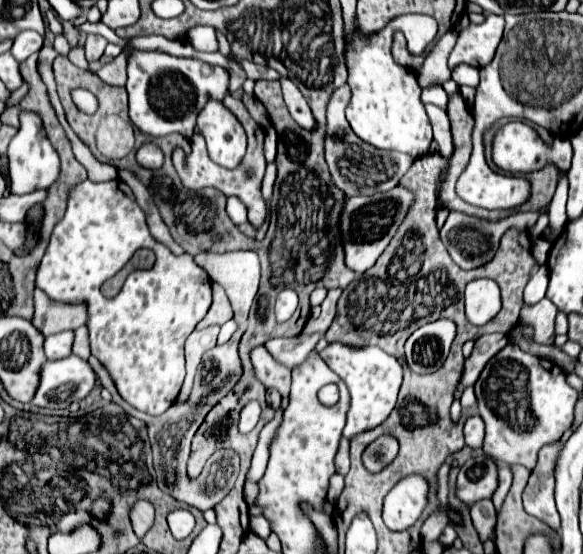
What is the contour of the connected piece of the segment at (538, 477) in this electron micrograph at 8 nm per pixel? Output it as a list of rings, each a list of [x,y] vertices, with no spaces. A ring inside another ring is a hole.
[[[552,443],[548,447],[540,449],[538,463],[532,469],[530,479],[522,493],[524,509],[530,515],[544,521],[546,525],[550,525],[552,529],[560,527],[560,517],[556,511],[556,503],[552,499],[552,491],[554,491],[552,471],[554,471],[554,463],[556,463],[556,455],[558,455],[560,447],[562,447],[560,443]]]

